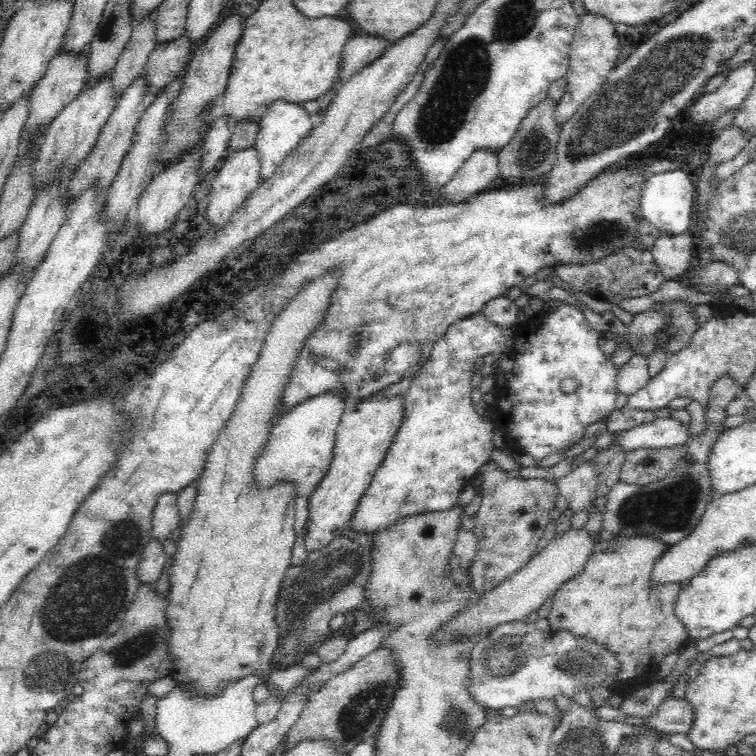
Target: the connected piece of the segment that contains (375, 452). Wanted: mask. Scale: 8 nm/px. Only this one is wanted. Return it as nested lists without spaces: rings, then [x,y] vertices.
[[[382,398],[382,400],[360,400],[356,406],[347,405],[337,428],[332,462],[322,482],[313,490],[308,501],[308,521],[303,541],[308,552],[328,546],[342,530],[348,529],[348,522],[372,482],[376,470],[386,458],[392,442],[398,433],[403,417],[404,398]]]

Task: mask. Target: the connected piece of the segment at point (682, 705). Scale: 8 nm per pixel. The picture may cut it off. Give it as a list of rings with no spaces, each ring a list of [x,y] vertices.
[[[666,696],[643,726],[666,734],[688,734],[692,726],[692,705],[688,700]]]

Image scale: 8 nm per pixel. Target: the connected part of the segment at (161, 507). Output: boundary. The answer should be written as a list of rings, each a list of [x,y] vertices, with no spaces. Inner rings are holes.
[[[167,492],[158,497],[153,508],[151,522],[151,538],[163,543],[175,537],[182,525],[177,507],[177,493]]]

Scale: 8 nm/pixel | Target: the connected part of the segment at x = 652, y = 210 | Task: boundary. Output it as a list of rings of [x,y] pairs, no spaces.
[[[677,169],[650,175],[640,190],[641,214],[664,235],[684,234],[692,224],[695,195],[694,178],[687,171]]]

